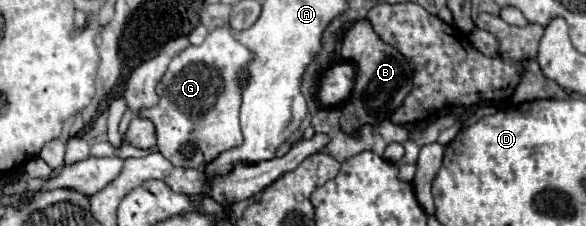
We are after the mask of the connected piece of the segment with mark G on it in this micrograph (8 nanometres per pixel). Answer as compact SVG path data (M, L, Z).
M219 26L201 46L189 46L177 54L163 80L157 86L159 104L141 110L141 118L147 118L157 128L157 150L179 168L203 170L221 152L243 144L239 128L241 92L245 82L239 80L241 72L253 62L253 52L245 48L229 26Z

